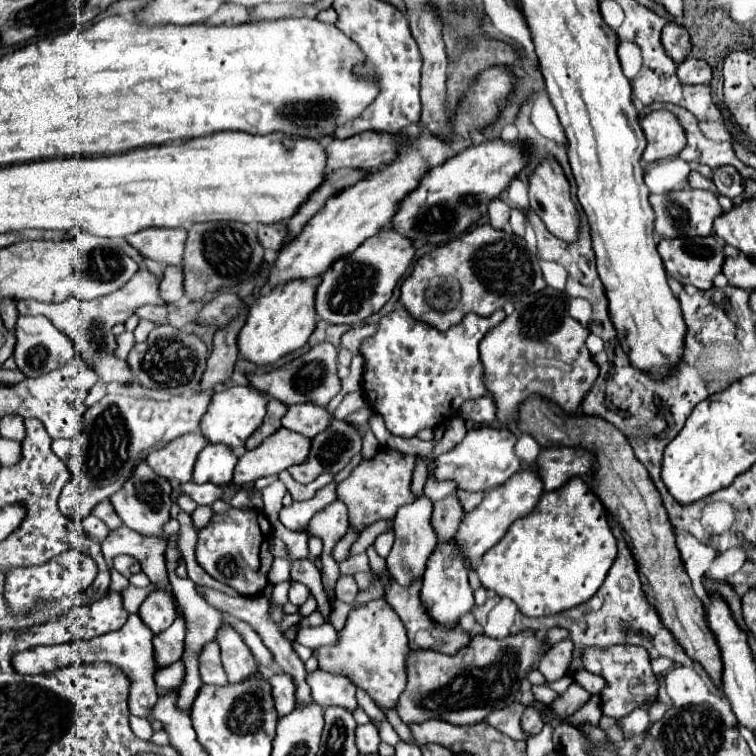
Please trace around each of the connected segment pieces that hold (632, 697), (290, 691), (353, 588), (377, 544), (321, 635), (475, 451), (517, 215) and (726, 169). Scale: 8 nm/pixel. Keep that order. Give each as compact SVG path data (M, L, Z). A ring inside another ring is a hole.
M616 645L616 647L604 647L604 649L588 647L588 651L584 651L580 659L586 671L602 675L608 683L600 695L604 715L620 719L620 717L626 717L636 707L654 703L658 699L658 679L652 673L650 657L648 657L648 651L644 651L644 647L628 647L628 645Z
M268 673L266 677L268 677L266 681L272 685L272 697L276 703L278 719L282 719L284 715L288 715L288 711L294 711L294 707L296 707L294 683L292 683L290 675L286 675L286 673Z
M342 575L342 577L338 579L338 585L336 585L336 599L344 601L344 603L348 603L348 605L354 605L358 593L360 593L360 591L358 591L358 585L356 585L354 577Z
M382 533L374 541L374 549L376 549L376 553L380 557L386 557L390 553L390 549L392 549L392 543L394 543L394 533Z
M322 623L318 627L304 627L304 629L300 629L296 641L310 647L310 649L316 649L316 647L334 643L336 641L336 629L330 623Z
M474 427L452 451L442 453L434 459L432 477L436 481L454 481L458 489L472 493L504 485L514 473L520 471L520 459L514 455L514 443L516 435L512 435L506 427Z
M512 209L512 213L510 213L510 227L512 227L514 235L524 237L524 223L526 223L526 215L520 209Z
M730 165L718 167L718 169L714 171L714 175L712 175L712 181L714 181L714 185L718 187L718 193L720 193L720 195L726 195L726 197L730 197L730 199L742 195L742 191L744 191L740 173L738 173L734 167L730 167Z

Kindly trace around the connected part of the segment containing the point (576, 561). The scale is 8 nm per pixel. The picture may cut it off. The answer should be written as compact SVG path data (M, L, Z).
M572 477L564 487L556 489L554 493L542 493L534 511L530 511L526 517L516 519L510 525L508 533L482 557L476 573L486 589L498 593L500 597L510 597L524 615L540 617L554 615L586 603L604 583L614 559L616 537L606 521L604 505L590 491L588 483L582 477Z

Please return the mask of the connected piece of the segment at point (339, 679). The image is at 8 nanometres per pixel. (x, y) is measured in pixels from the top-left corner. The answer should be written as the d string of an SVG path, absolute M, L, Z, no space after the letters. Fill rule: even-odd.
M316 669L308 675L308 685L312 689L312 699L320 703L320 707L342 707L348 711L358 709L356 687L342 675L332 675Z

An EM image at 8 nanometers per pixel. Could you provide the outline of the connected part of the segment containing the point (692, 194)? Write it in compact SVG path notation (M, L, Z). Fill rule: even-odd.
M682 189L662 195L650 195L650 203L656 213L656 231L662 237L706 237L712 233L712 221L724 213L716 195L700 189Z

